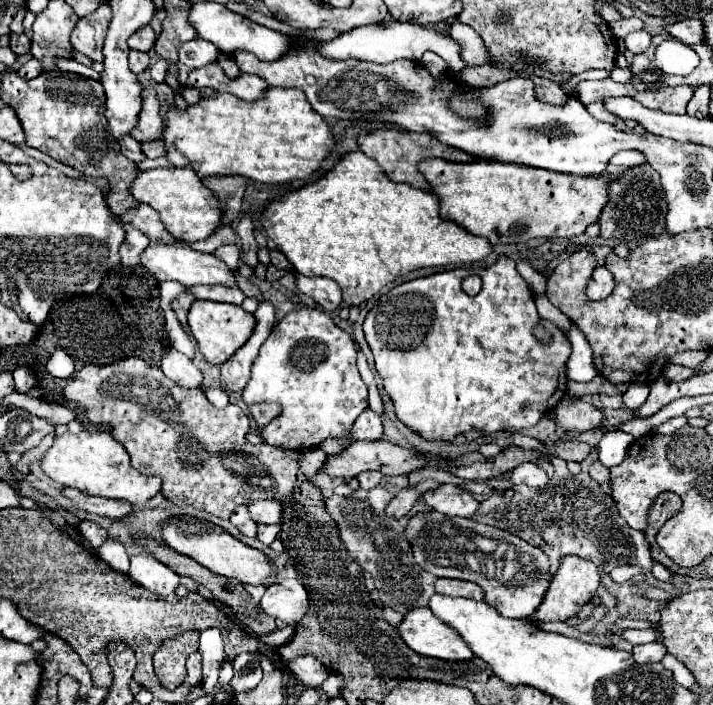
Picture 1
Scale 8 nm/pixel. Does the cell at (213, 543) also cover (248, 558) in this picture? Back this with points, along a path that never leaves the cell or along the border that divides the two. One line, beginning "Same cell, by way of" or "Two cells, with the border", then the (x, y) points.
Same cell, by way of (230, 555)

